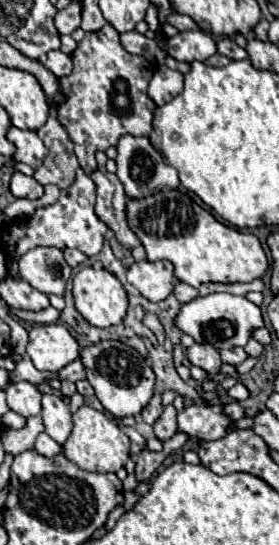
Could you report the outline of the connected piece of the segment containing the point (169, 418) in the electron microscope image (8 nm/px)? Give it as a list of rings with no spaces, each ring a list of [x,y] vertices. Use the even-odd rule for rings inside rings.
[[[169,404],[169,406],[165,406],[165,410],[163,410],[163,414],[161,414],[161,418],[157,420],[157,424],[153,424],[153,430],[155,430],[155,436],[161,440],[161,442],[165,442],[165,440],[169,440],[175,432],[177,432],[177,410],[173,408],[173,404]]]

